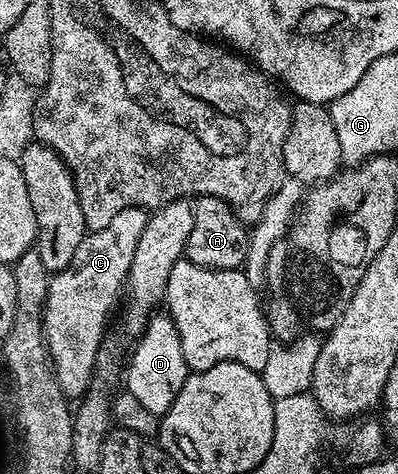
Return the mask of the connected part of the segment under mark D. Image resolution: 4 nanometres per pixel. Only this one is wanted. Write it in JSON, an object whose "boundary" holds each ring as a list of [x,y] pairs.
{"boundary":[[[154,315],[149,319],[149,326],[136,338],[134,349],[123,369],[123,385],[147,411],[158,415],[166,413],[175,403],[175,395],[189,378],[190,368],[183,359],[183,347],[179,343],[179,331],[175,331],[175,323],[167,315]]]}

